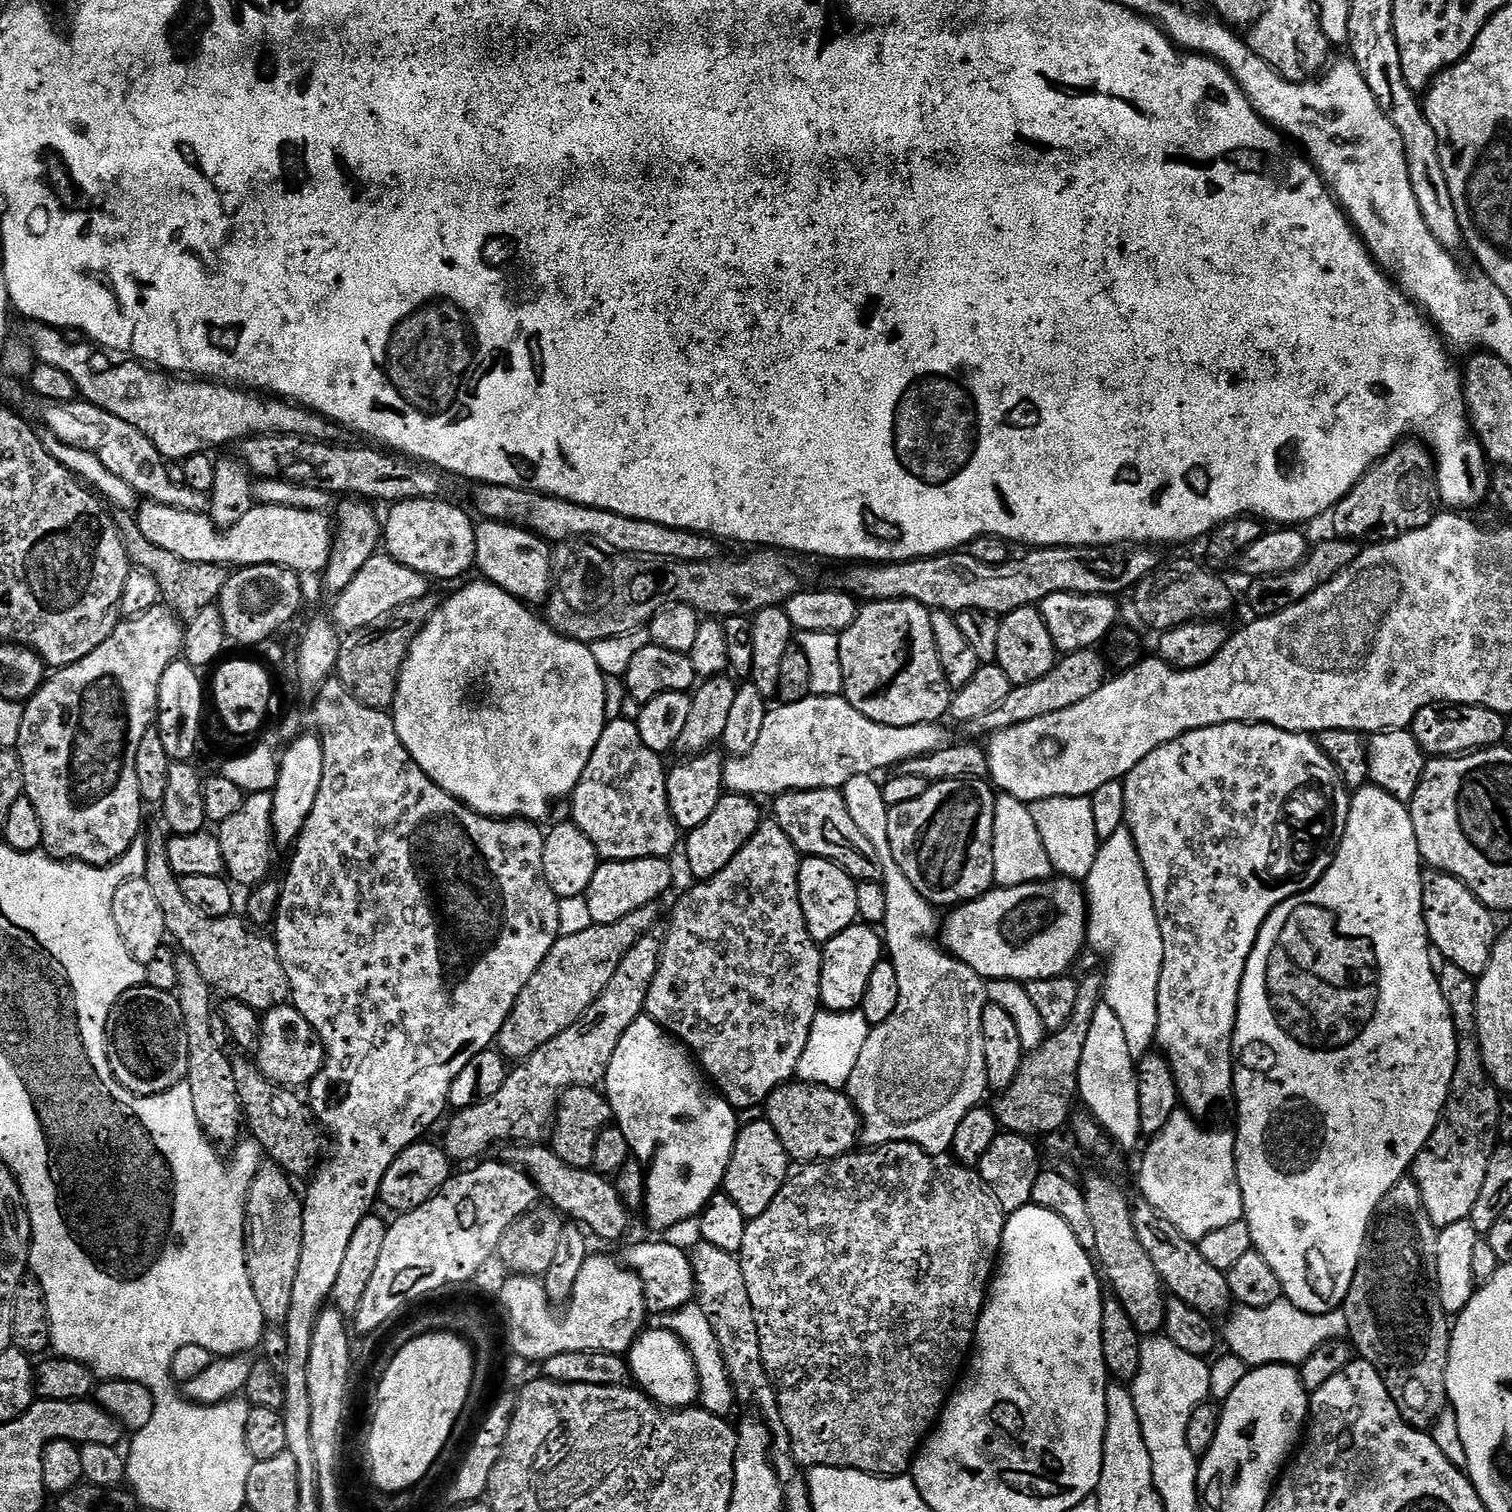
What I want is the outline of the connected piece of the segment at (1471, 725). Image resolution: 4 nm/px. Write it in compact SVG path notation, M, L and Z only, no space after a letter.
M1431 704L1413 718L1410 725L1412 737L1418 746L1432 758L1463 756L1504 744L1505 713L1495 712L1477 704Z

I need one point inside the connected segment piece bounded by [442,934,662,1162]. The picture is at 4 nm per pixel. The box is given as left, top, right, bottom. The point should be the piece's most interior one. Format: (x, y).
(524, 1109)

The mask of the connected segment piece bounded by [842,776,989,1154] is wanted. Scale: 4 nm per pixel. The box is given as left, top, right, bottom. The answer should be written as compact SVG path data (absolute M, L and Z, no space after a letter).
M855 776L850 778L850 782L844 784L842 791L846 802L846 810L850 810L850 819L858 825L858 830L862 830L863 836L870 842L874 842L874 850L878 850L878 858L882 858L882 870L884 871L882 883L886 890L886 918L882 925L882 940L886 945L887 959L892 961L894 970L898 970L898 1006L894 1006L894 1014L890 1014L890 1018L886 1018L886 1022L875 1025L869 1031L866 1046L862 1046L862 1054L858 1054L858 1062L854 1066L854 1074L850 1074L846 1091L856 1109L860 1112L862 1140L865 1145L879 1146L893 1144L899 1140L907 1140L916 1144L919 1148L923 1148L926 1152L944 1154L951 1149L954 1142L954 1133L958 1131L962 1118L966 1118L966 1114L970 1114L970 1110L983 1101L980 1099L983 1098L984 1092L989 1091L988 1075L986 1074L986 1042L982 1038L982 1014L984 1013L984 1007L989 1004L988 990L983 976L980 976L973 968L966 966L963 962L957 960L955 956L945 951L937 941L936 945L934 941L928 940L932 936L932 931L935 928L937 931L938 928L938 920L936 924L937 909L926 898L922 898L922 894L918 894L918 890L914 890L910 878L906 878L906 874L902 874L902 870L898 866L898 862L894 862L894 854L890 850L889 807L884 797L883 787L879 783L875 784L874 781L875 779L872 776Z

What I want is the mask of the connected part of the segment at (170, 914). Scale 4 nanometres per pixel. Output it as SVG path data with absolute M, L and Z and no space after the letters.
M163 827L160 828L150 829L148 836L146 832L148 849L146 850L146 870L142 879L150 882L150 891L154 893L154 899L158 901L158 907L162 909L165 933L171 939L173 936L180 943L179 951L183 955L194 958L194 964L198 966L202 978L206 978L208 985L219 995L221 992L221 997L242 1002L261 1014L268 1012L271 1008L277 1008L279 1004L289 1003L290 982L286 978L286 970L282 970L282 958L278 958L275 939L271 935L263 936L260 933L263 931L249 926L243 919L240 921L239 915L206 918L206 914L200 913L199 910L194 910L194 906L190 906L190 902L186 902L186 897L182 895L180 877L174 874L174 870L170 866L170 854L168 853L169 833Z

